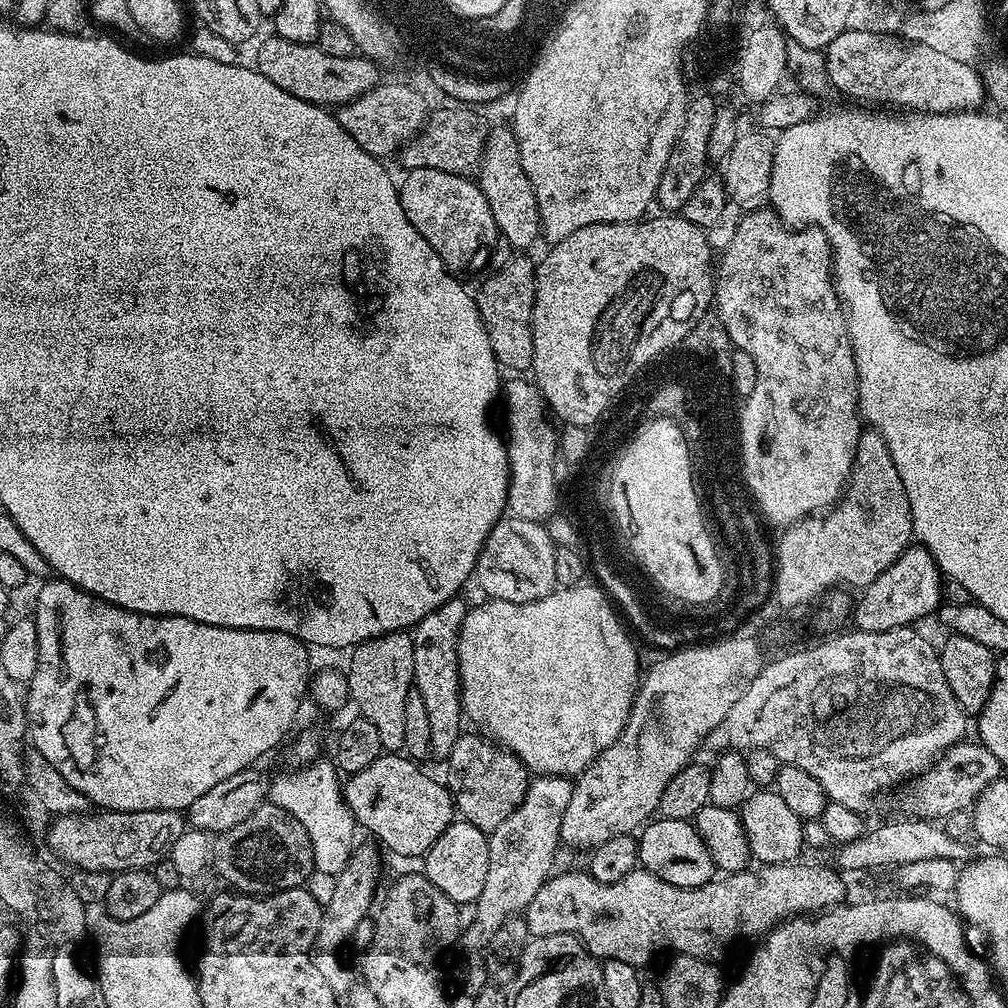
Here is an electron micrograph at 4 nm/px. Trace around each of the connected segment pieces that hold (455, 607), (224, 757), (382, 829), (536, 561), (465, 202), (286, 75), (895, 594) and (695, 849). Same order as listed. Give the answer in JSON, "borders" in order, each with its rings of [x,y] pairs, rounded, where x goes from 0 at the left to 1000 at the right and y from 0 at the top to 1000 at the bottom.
{"borders":[[[[456,593],[443,595],[435,605],[423,609],[419,617],[408,624],[411,640],[411,682],[419,688],[423,709],[427,712],[427,740],[430,751],[443,752],[450,736],[458,729],[458,703],[456,700],[456,662],[454,661],[454,633],[465,600]]],[[[51,574],[41,581],[40,588],[36,591],[34,614],[36,616],[36,628],[38,629],[38,661],[34,665],[32,674],[27,676],[26,679],[25,707],[30,714],[30,724],[36,726],[36,738],[39,742],[44,742],[44,750],[51,752],[54,764],[58,764],[58,768],[62,768],[62,772],[65,772],[65,776],[69,776],[69,780],[73,780],[73,784],[81,787],[86,792],[88,799],[95,801],[96,798],[99,804],[110,804],[113,806],[155,805],[158,802],[162,805],[175,806],[185,804],[195,792],[200,792],[200,788],[204,788],[204,784],[210,783],[211,780],[216,780],[216,776],[224,776],[224,772],[228,772],[240,764],[251,761],[255,757],[254,753],[257,750],[262,750],[269,742],[276,741],[281,736],[282,729],[289,724],[290,717],[293,716],[294,709],[298,706],[298,697],[301,696],[302,690],[304,694],[308,687],[308,666],[306,667],[306,647],[308,647],[308,643],[301,635],[292,633],[283,627],[261,627],[251,623],[217,623],[211,619],[192,617],[188,613],[181,613],[180,611],[146,611],[140,607],[130,607],[124,603],[107,599],[105,596],[89,590],[85,585],[73,581],[67,575]]],[[[378,748],[361,764],[346,769],[339,778],[341,795],[347,800],[354,818],[397,849],[420,850],[431,839],[435,827],[450,813],[448,787],[417,761],[404,749]]],[[[507,510],[501,511],[492,519],[490,526],[482,534],[478,546],[472,555],[470,575],[476,578],[479,589],[485,595],[498,597],[530,597],[542,594],[553,582],[550,573],[550,550],[553,542],[549,539],[549,529],[545,528],[539,519],[522,514],[514,514]]],[[[411,167],[400,173],[401,180],[398,178],[395,183],[399,208],[403,208],[407,224],[415,228],[415,232],[427,240],[431,252],[438,256],[441,266],[457,272],[466,269],[472,261],[482,261],[494,231],[486,200],[482,200],[476,183],[467,183],[469,180],[463,175],[426,167]]],[[[273,34],[258,48],[252,66],[259,71],[272,85],[280,85],[284,93],[292,93],[292,97],[300,97],[309,103],[318,105],[336,105],[347,102],[351,97],[363,93],[368,87],[378,82],[379,75],[374,61],[365,59],[360,54],[330,58],[313,44],[297,44],[284,42],[284,38]]],[[[902,542],[895,551],[871,573],[861,578],[852,588],[853,596],[848,596],[843,615],[852,626],[874,627],[884,623],[900,623],[908,620],[908,615],[923,612],[935,599],[935,568],[927,554],[916,542]]],[[[651,813],[640,816],[634,826],[634,860],[657,871],[657,875],[665,875],[674,881],[695,881],[707,872],[711,859],[704,851],[704,845],[700,843],[689,816],[687,813]]]]}

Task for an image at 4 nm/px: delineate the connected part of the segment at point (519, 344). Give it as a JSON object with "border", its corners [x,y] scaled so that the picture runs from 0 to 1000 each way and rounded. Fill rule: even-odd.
{"border":[[[512,252],[512,255],[509,256],[505,262],[500,262],[496,267],[493,268],[489,274],[484,274],[480,278],[480,283],[476,286],[476,291],[473,289],[471,291],[470,297],[472,300],[472,307],[474,308],[474,312],[478,315],[478,319],[482,323],[482,331],[486,335],[486,347],[490,347],[490,355],[492,356],[493,362],[497,366],[503,367],[505,365],[505,370],[508,371],[520,371],[527,366],[528,356],[530,355],[530,335],[528,334],[528,309],[530,308],[530,296],[532,295],[532,267],[533,263],[531,261],[527,262],[526,259],[523,258],[523,253],[520,252]]]}

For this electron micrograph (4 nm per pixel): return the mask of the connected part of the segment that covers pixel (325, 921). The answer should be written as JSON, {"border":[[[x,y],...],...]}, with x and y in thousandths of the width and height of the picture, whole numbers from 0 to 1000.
{"border":[[[354,838],[350,842],[349,849],[344,859],[328,874],[329,886],[325,894],[320,894],[319,915],[315,915],[315,927],[313,928],[313,950],[315,963],[319,970],[327,974],[327,978],[335,986],[343,986],[349,980],[351,969],[347,961],[341,957],[337,947],[345,937],[345,932],[353,925],[353,920],[360,915],[370,904],[369,892],[373,889],[373,876],[377,873],[377,849],[365,839]]]}

